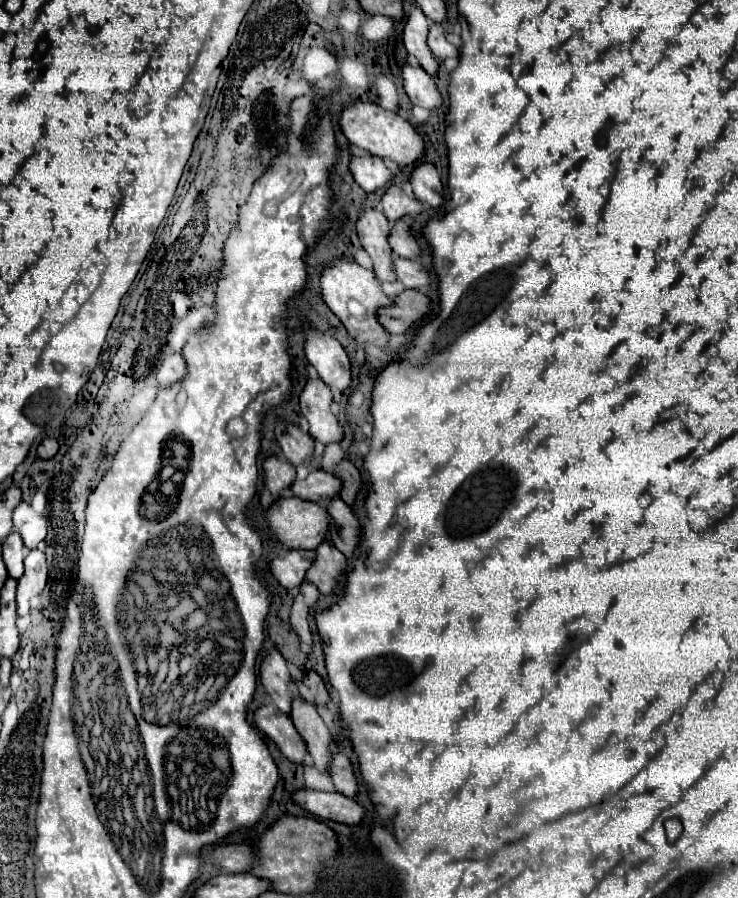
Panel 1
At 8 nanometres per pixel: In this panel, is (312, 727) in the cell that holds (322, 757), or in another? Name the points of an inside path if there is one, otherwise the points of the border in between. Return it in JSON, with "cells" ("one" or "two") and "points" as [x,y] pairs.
{"cells":"one","points":[[317,742]]}

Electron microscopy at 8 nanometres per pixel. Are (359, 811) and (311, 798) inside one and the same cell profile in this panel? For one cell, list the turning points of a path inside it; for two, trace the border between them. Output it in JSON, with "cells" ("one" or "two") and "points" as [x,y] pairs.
{"cells":"one","points":[[335,800]]}

